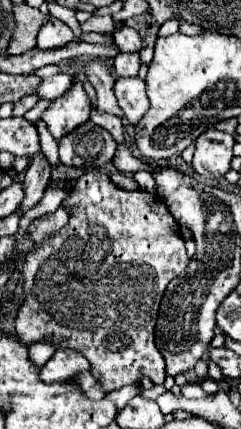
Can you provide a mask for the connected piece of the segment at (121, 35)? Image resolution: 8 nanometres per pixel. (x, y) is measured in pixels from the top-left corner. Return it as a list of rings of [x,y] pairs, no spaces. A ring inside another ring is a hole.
[[[122,27],[114,33],[114,43],[122,53],[136,53],[142,49],[140,35],[132,27]]]

